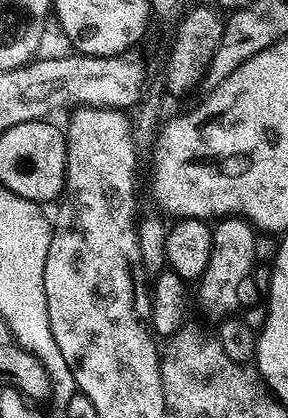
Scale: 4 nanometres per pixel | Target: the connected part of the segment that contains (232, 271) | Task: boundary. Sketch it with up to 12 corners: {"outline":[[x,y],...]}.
{"outline":[[219,219],[210,262],[197,287],[206,308],[247,304],[242,286],[256,270],[257,231]]}

